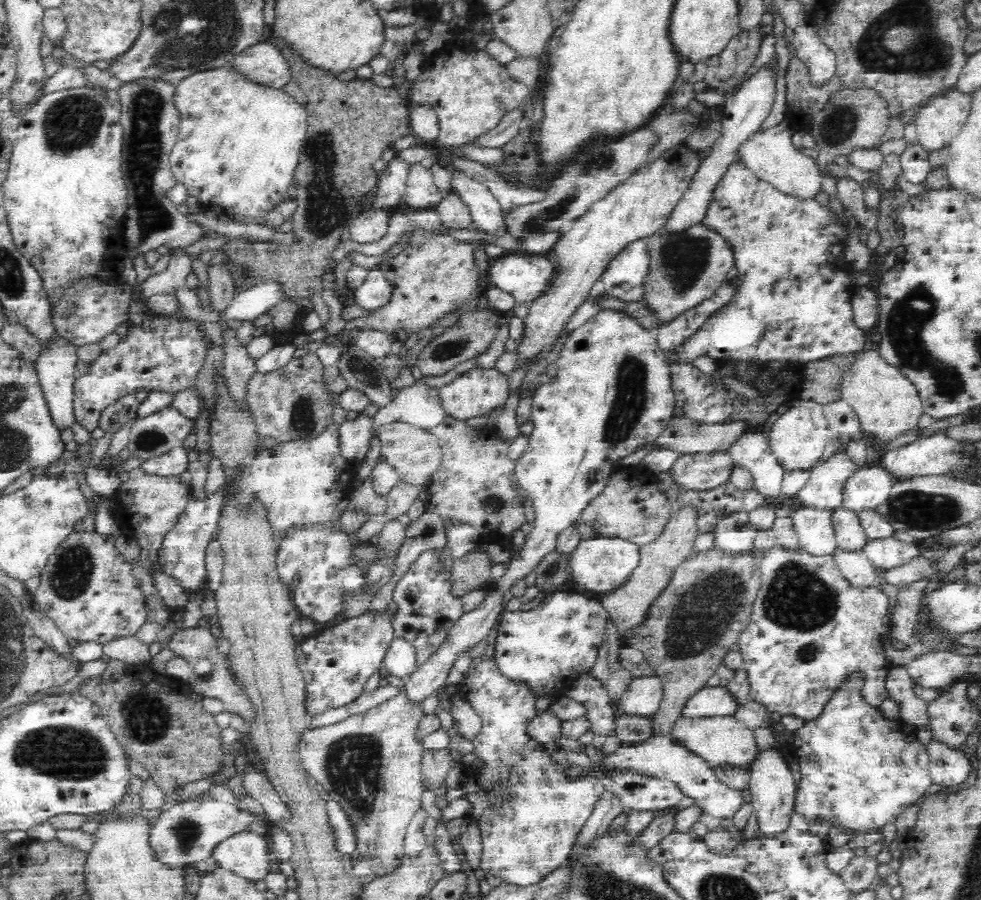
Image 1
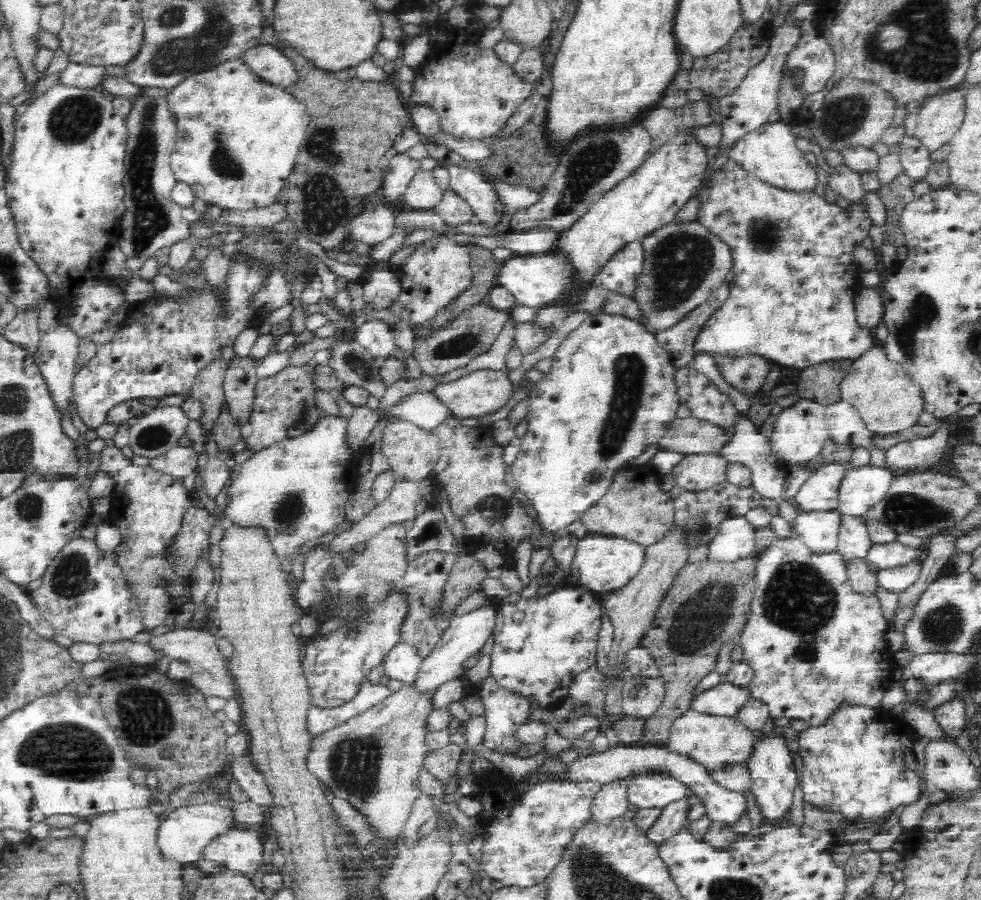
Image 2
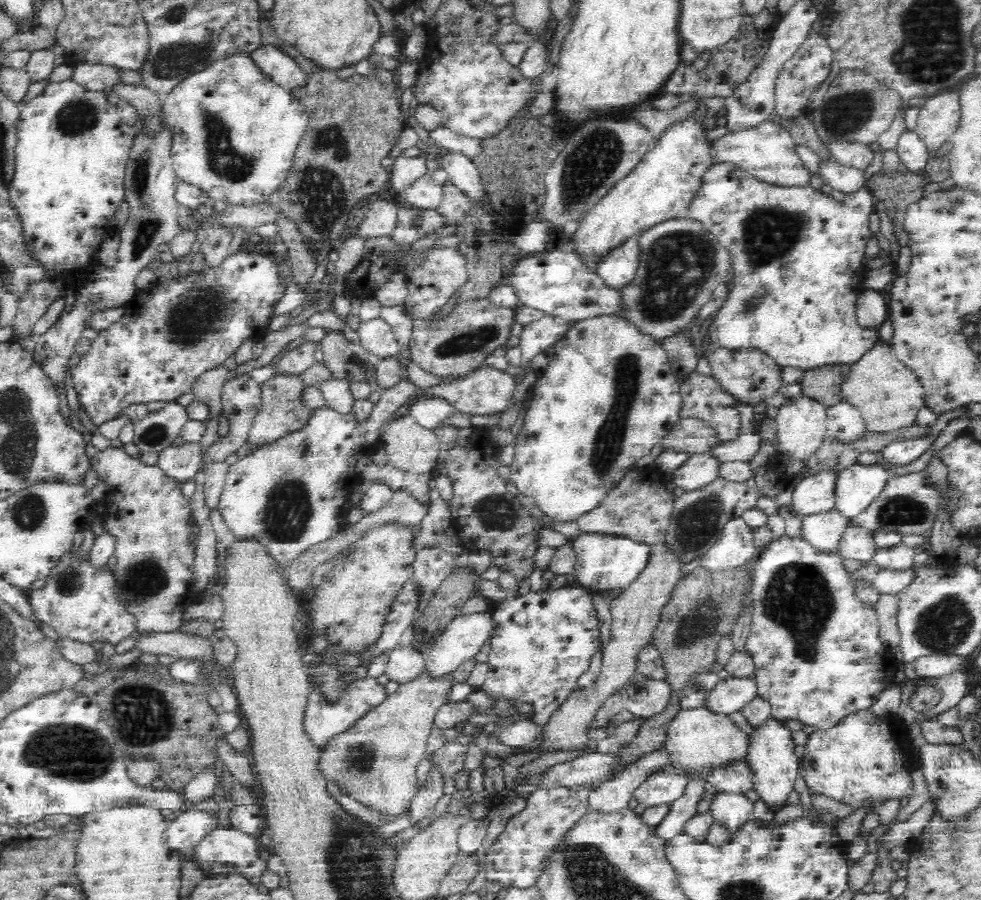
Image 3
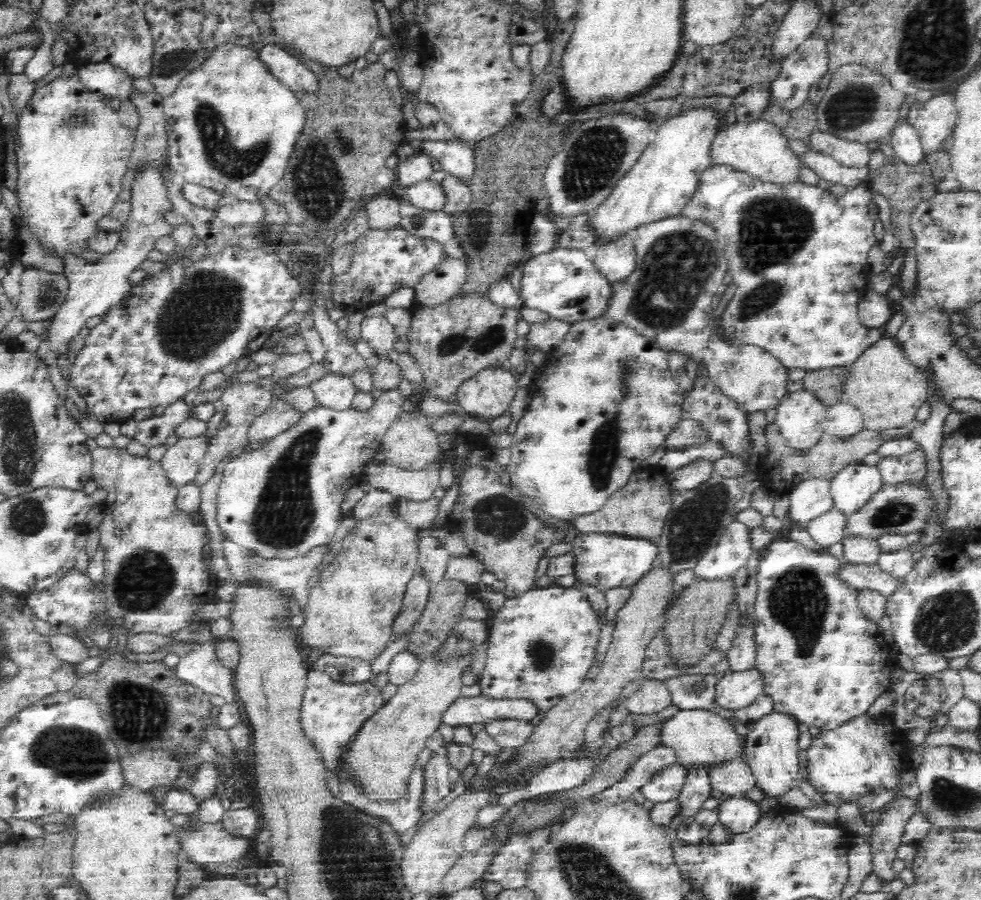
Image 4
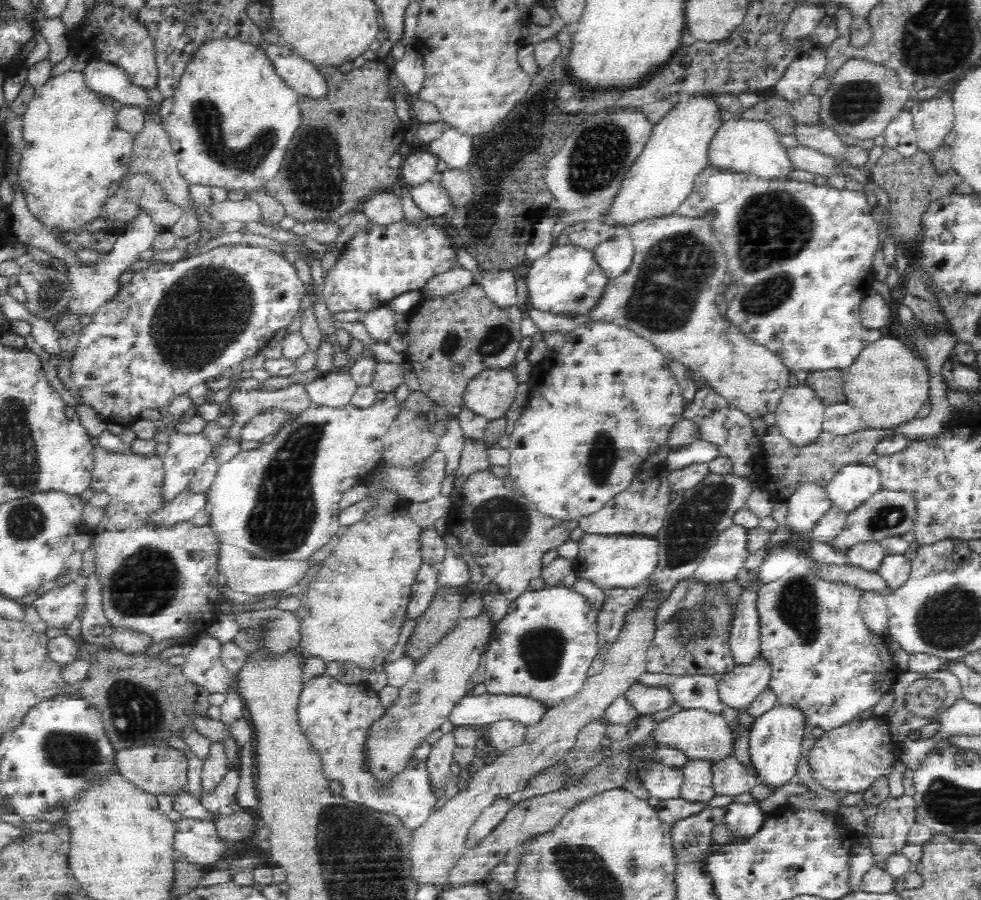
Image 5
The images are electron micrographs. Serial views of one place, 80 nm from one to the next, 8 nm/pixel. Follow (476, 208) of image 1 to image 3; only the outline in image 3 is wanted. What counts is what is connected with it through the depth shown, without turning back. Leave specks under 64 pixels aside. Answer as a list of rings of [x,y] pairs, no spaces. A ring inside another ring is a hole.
[[[448,149],[448,152],[444,152],[436,160],[442,170],[447,172],[448,178],[452,179],[452,183],[466,192],[472,202],[485,199],[479,183],[479,170],[473,163],[472,158],[462,151]]]

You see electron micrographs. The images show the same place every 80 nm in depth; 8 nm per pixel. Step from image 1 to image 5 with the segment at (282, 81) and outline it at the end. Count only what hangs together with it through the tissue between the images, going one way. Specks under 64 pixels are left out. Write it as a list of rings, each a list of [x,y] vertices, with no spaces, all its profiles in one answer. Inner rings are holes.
[[[269,44],[266,55],[276,67],[276,73],[298,94],[309,96],[313,100],[322,100],[328,96],[328,83],[313,62],[296,54],[284,44]]]

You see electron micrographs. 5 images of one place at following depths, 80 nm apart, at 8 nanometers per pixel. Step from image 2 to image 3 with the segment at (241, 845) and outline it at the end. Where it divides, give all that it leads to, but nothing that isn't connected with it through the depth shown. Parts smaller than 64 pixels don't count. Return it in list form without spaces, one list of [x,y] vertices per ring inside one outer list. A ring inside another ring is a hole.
[[[214,827],[192,848],[192,860],[225,862],[246,868],[258,858],[257,838],[232,828]]]

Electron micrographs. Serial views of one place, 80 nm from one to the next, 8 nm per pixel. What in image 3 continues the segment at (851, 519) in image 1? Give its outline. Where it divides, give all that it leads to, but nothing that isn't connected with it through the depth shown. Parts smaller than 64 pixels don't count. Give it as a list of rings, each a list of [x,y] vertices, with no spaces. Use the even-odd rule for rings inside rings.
[[[848,524],[836,552],[850,562],[853,560],[856,560],[856,562],[870,562],[876,551],[877,546],[873,535]]]

